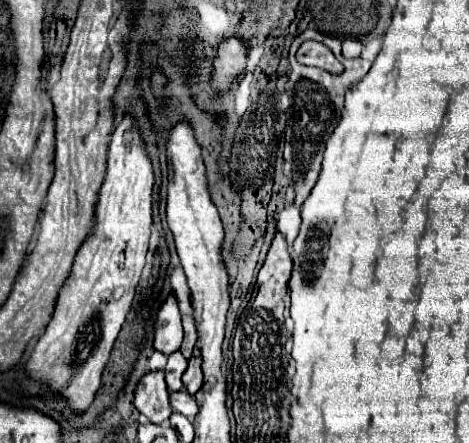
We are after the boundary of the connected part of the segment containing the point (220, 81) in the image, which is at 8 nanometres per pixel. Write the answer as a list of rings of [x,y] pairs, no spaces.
[[[231,37],[219,45],[219,53],[215,57],[215,71],[213,71],[213,87],[215,91],[225,91],[231,83],[245,71],[245,47]]]

